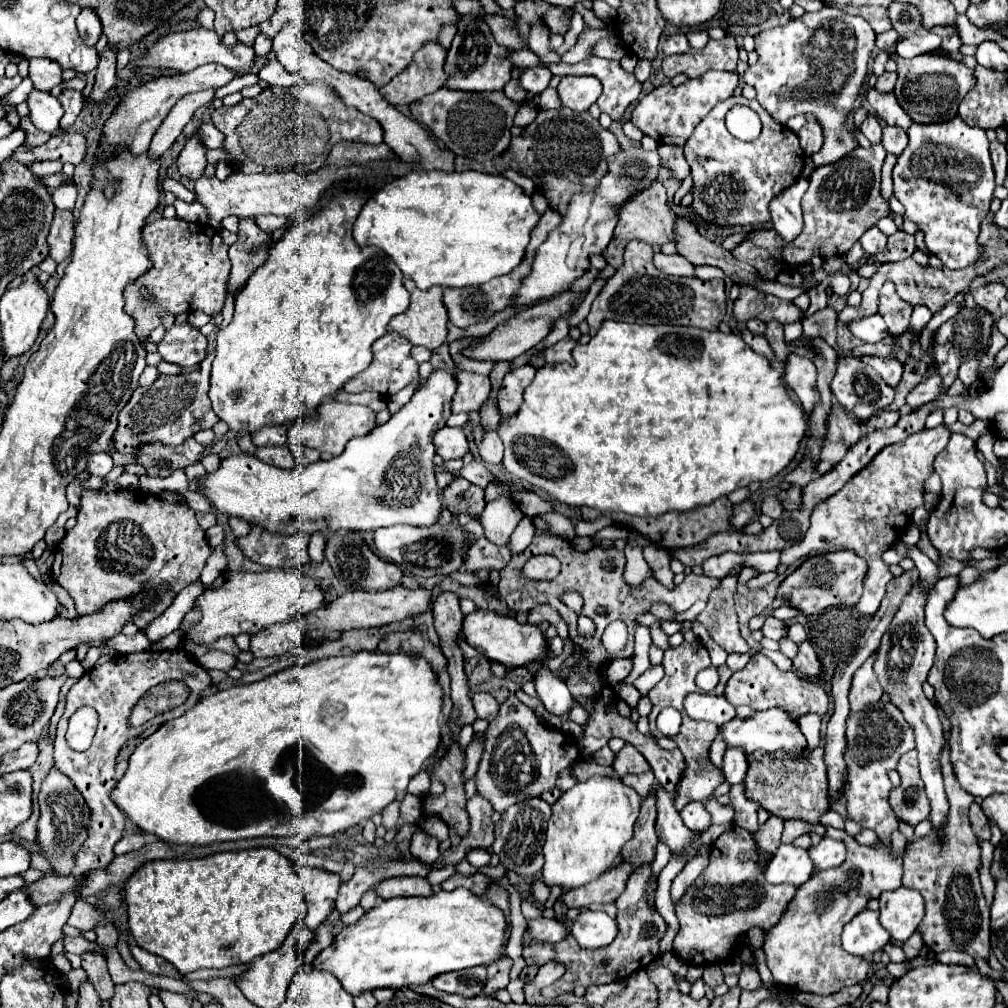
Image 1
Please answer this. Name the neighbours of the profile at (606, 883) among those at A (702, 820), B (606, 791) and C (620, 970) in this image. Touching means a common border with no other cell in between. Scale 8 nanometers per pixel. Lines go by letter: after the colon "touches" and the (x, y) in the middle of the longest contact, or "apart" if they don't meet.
A: apart
B: touches (589, 882)
C: touches (625, 887)

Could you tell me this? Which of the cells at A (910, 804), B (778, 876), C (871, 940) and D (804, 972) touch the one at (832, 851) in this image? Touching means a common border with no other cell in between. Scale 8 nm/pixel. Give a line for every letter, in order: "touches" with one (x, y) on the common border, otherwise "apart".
A: apart
B: touches (810, 857)
C: apart
D: touches (845, 856)

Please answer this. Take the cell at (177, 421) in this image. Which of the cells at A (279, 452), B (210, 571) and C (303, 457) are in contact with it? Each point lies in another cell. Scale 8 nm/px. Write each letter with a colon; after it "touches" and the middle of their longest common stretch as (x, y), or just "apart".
A: apart
B: apart
C: apart

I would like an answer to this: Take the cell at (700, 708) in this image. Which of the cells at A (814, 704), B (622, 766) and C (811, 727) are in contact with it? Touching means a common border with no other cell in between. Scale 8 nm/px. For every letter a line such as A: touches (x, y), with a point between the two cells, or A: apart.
A: touches (729, 701)
B: apart
C: apart

